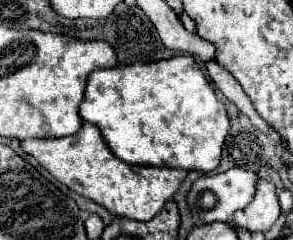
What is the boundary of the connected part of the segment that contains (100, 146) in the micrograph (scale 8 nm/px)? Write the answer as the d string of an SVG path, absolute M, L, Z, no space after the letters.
M86 122L72 136L22 140L20 146L26 154L34 156L58 182L68 186L72 192L78 192L80 196L104 206L116 216L140 222L148 222L150 218L154 218L154 214L158 214L164 202L174 196L174 192L178 190L186 176L186 170L178 168L136 166L122 162L110 152L106 142L102 140L100 130Z

